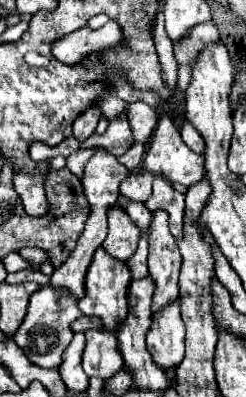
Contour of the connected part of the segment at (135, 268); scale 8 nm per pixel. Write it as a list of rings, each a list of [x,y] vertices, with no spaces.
[[[146,234],[144,238],[140,238],[136,254],[126,262],[126,266],[130,268],[134,280],[142,280],[142,278],[148,276],[148,264],[146,264],[146,258],[148,258],[148,234]]]

